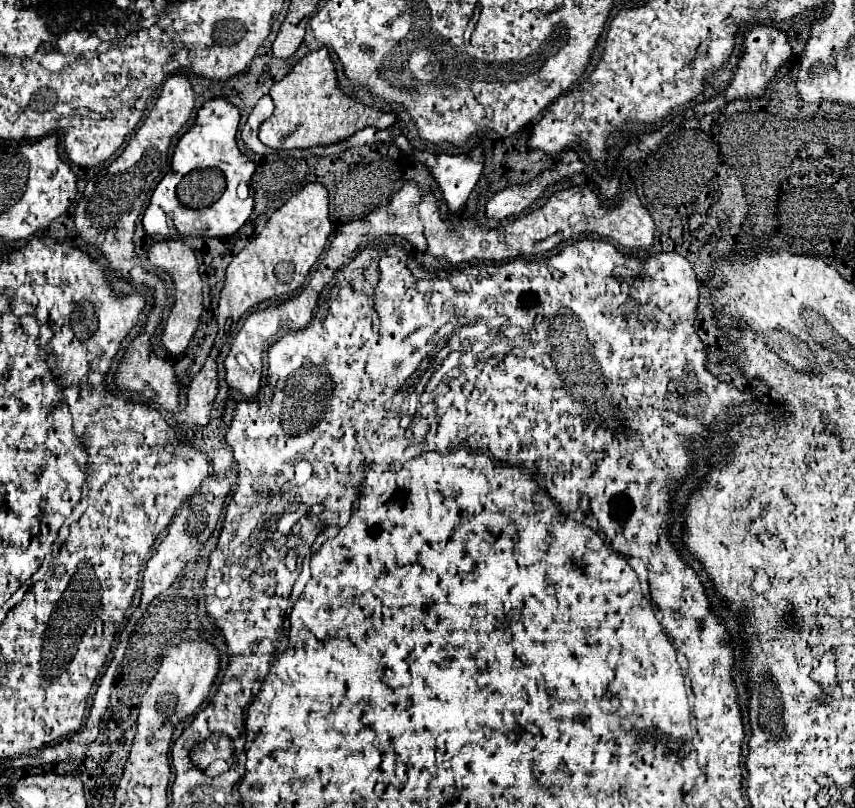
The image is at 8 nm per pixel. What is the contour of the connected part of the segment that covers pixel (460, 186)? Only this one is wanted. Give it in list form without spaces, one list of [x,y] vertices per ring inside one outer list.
[[[481,148],[475,150],[475,158],[469,156],[447,156],[439,154],[435,166],[431,166],[431,174],[443,192],[445,204],[449,208],[449,216],[459,212],[459,208],[467,202],[475,182],[479,180],[483,170],[483,154]]]

